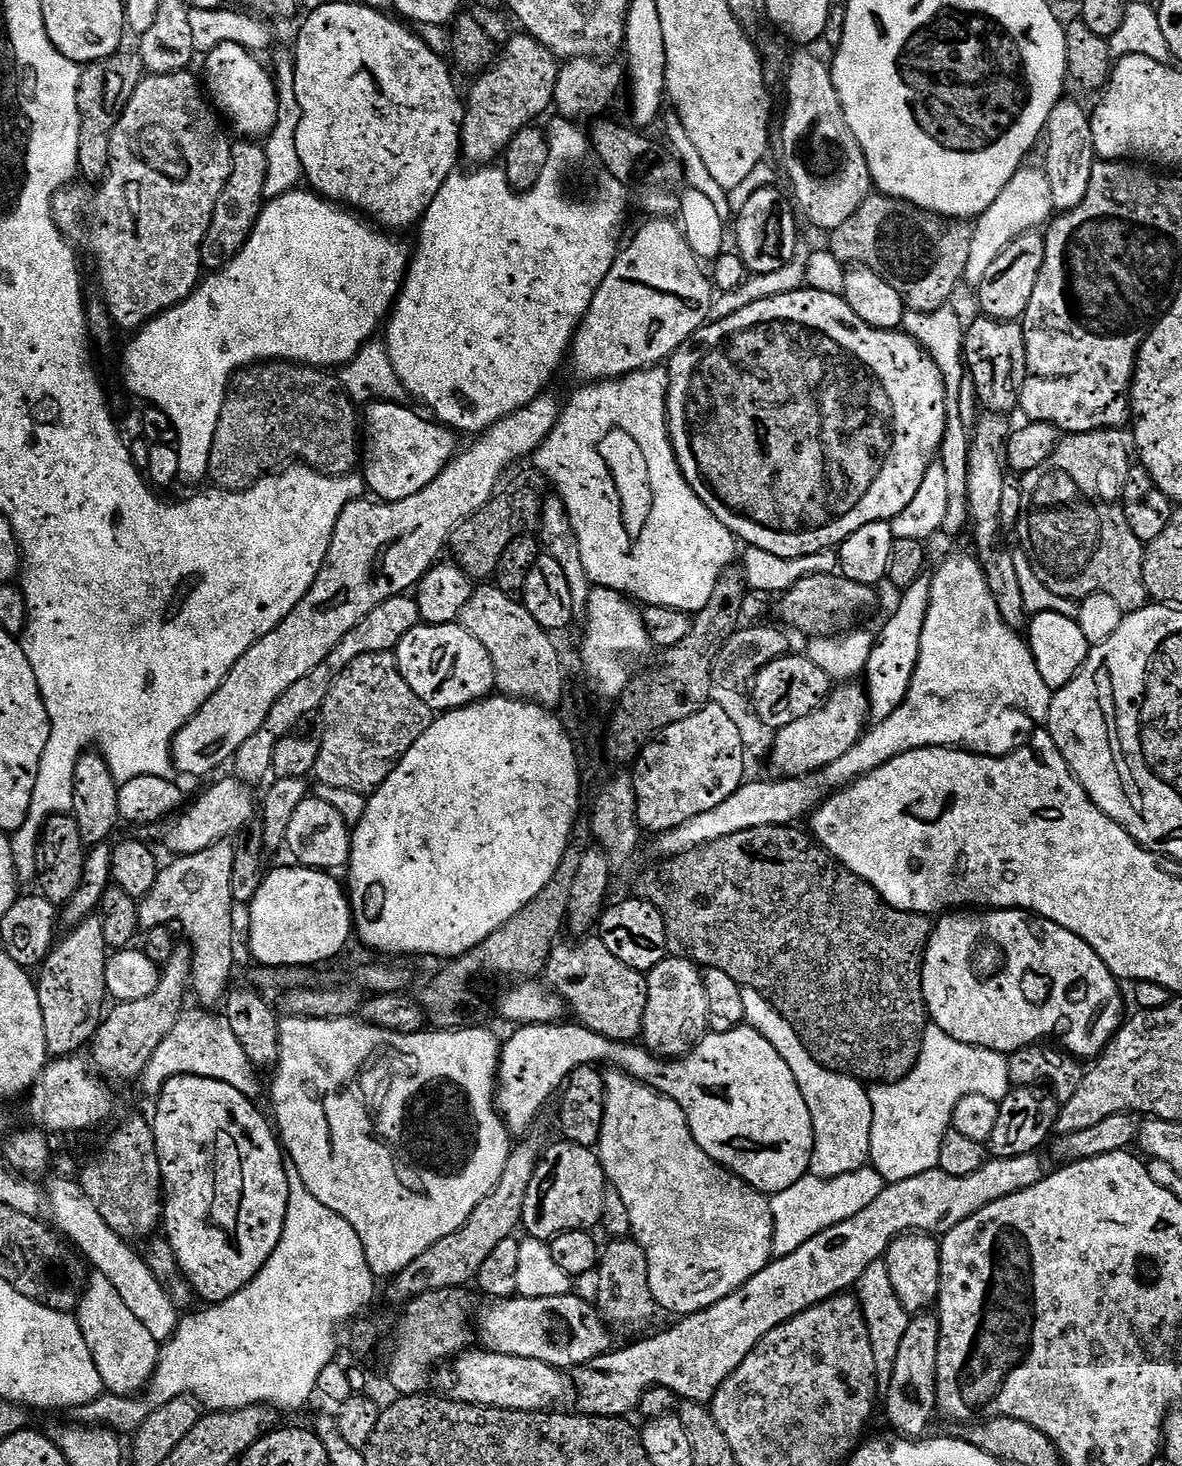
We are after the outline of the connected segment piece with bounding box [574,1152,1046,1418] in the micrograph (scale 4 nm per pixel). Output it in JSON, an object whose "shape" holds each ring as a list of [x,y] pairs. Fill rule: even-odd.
{"shape":[[[1031,1152],[1014,1158],[988,1158],[985,1159],[982,1170],[974,1170],[974,1174],[966,1174],[965,1177],[946,1174],[936,1167],[905,1181],[885,1183],[882,1194],[878,1194],[878,1198],[874,1198],[874,1202],[870,1202],[862,1214],[854,1214],[854,1218],[846,1218],[846,1222],[838,1222],[838,1226],[822,1230],[822,1234],[810,1238],[810,1242],[802,1242],[794,1254],[773,1259],[734,1294],[722,1298],[706,1310],[677,1319],[673,1328],[668,1328],[657,1336],[648,1336],[625,1348],[617,1347],[594,1358],[591,1364],[575,1369],[574,1400],[576,1396],[580,1403],[579,1411],[589,1418],[624,1418],[629,1415],[627,1412],[635,1413],[639,1409],[642,1394],[654,1386],[666,1386],[666,1390],[670,1390],[681,1401],[711,1401],[722,1382],[726,1382],[726,1378],[730,1378],[730,1374],[742,1366],[746,1354],[750,1354],[750,1350],[754,1350],[754,1346],[758,1346],[758,1342],[762,1342],[770,1330],[830,1298],[855,1289],[866,1266],[884,1260],[888,1247],[898,1237],[905,1234],[943,1234],[958,1226],[958,1222],[966,1222],[966,1218],[978,1214],[978,1210],[990,1206],[990,1202],[998,1202],[1010,1194],[1018,1194],[1042,1182],[1046,1175],[1042,1157],[1043,1155]]]}

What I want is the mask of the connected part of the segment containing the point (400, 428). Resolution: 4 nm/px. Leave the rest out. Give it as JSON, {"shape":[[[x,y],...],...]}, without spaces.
{"shape":[[[372,402],[362,412],[362,475],[367,491],[380,502],[410,498],[418,490],[426,490],[458,451],[453,429],[404,406],[400,402]]]}

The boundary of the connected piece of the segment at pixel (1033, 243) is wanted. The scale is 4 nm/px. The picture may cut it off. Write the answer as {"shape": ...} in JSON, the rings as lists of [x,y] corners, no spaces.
{"shape":[[[1039,231],[1026,232],[1010,242],[982,278],[978,287],[979,311],[992,320],[1019,321],[1026,306],[1030,306],[1030,294],[1034,294],[1034,285],[1038,282],[1038,270],[1042,270],[1043,257],[1044,238]]]}

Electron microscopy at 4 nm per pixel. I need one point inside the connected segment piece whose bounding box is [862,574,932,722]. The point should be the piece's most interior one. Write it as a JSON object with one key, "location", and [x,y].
{"location":[892,660]}

